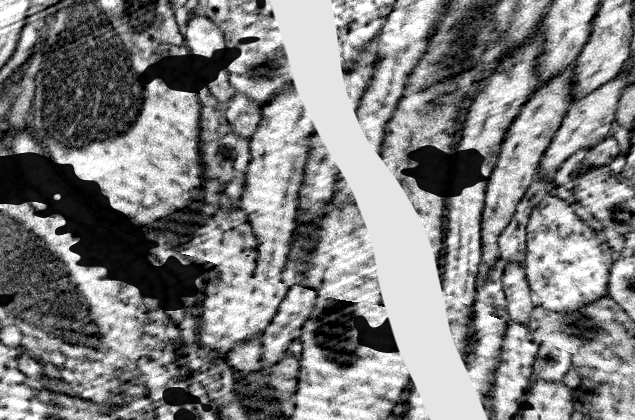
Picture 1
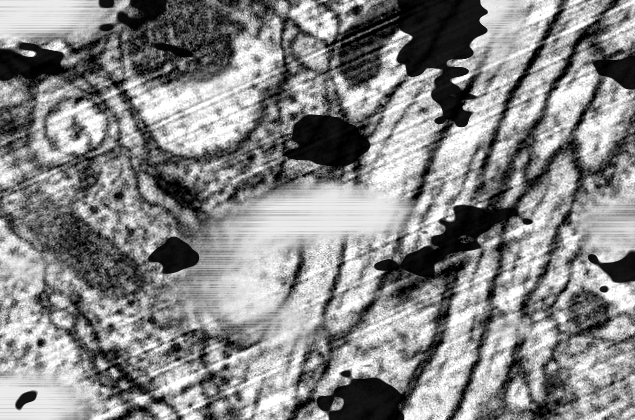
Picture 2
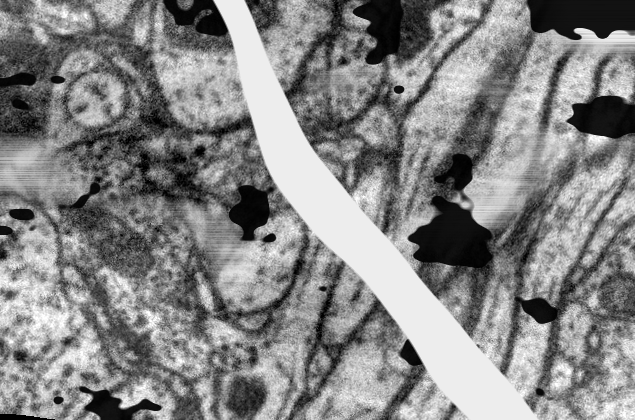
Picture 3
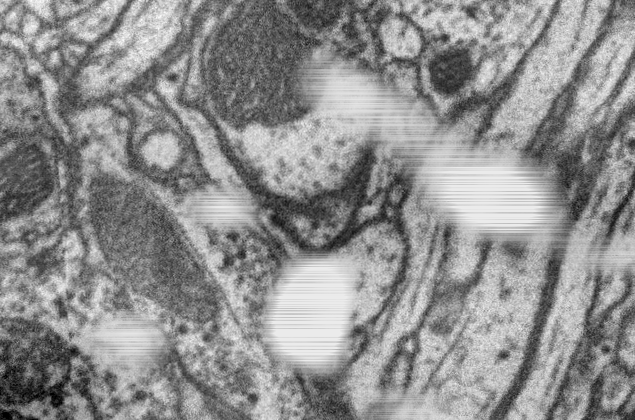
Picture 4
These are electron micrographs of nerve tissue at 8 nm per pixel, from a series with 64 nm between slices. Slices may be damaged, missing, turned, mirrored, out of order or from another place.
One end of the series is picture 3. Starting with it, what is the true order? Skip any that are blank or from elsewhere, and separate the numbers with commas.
3, 2, 4, 1

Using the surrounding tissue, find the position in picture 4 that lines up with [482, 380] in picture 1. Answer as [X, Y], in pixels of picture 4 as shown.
[540, 398]

